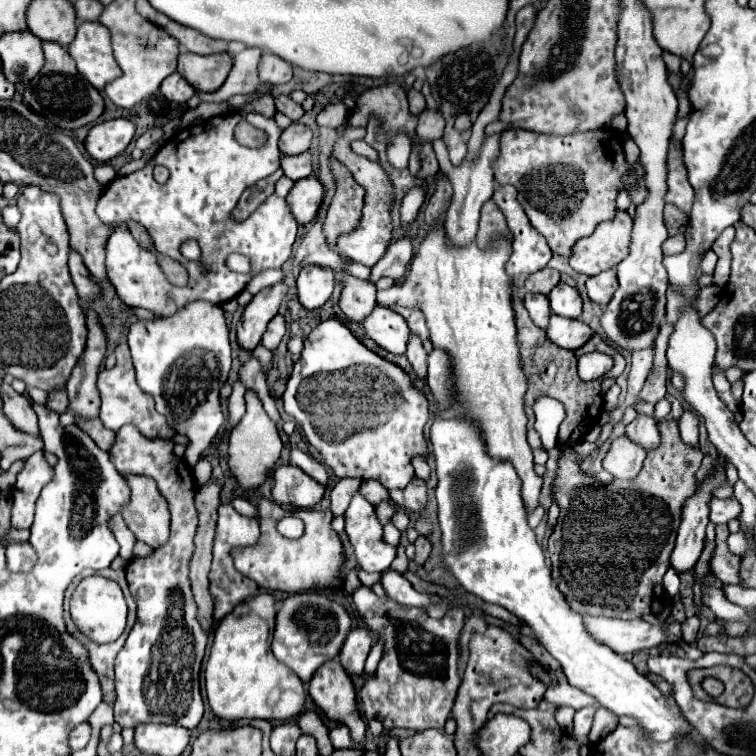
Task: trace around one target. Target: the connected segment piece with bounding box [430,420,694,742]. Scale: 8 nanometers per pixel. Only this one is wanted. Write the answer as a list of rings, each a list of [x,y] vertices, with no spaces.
[[[436,420],[430,428],[430,442],[438,472],[436,500],[438,524],[442,530],[442,560],[448,572],[462,584],[462,588],[480,596],[484,602],[504,606],[506,610],[516,614],[534,632],[536,640],[562,664],[570,686],[576,686],[582,692],[590,694],[602,708],[610,710],[618,718],[634,718],[648,740],[652,738],[654,742],[666,742],[674,736],[690,738],[694,728],[688,724],[688,720],[684,720],[676,704],[672,704],[672,700],[666,698],[656,684],[640,674],[630,660],[612,652],[606,644],[594,640],[586,630],[582,616],[570,608],[564,594],[554,586],[544,552],[536,542],[534,530],[526,522],[526,508],[520,496],[520,478],[516,476],[512,464],[492,460],[484,452],[478,430],[464,420]]]

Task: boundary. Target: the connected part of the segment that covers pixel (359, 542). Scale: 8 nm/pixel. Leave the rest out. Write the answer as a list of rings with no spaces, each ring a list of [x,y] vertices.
[[[356,492],[344,514],[346,534],[354,548],[354,556],[362,570],[384,572],[394,560],[392,546],[382,538],[382,524],[376,518],[374,506],[364,500],[362,492]]]

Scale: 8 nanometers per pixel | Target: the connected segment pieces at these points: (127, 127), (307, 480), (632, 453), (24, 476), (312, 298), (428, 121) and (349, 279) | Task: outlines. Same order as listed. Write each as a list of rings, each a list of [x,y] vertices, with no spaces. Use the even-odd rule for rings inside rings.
[[[126,118],[108,120],[102,124],[96,124],[88,132],[84,146],[86,146],[86,152],[96,162],[108,162],[128,148],[134,134],[136,134],[134,122],[130,122]]]
[[[288,464],[274,470],[272,496],[280,504],[290,504],[294,508],[312,508],[324,498],[324,486],[320,486],[298,466]]]
[[[620,436],[612,442],[602,466],[618,480],[632,480],[638,476],[644,458],[646,452],[642,448],[636,448],[626,436]]]
[[[42,452],[32,454],[26,460],[24,468],[18,472],[16,484],[10,490],[10,498],[12,498],[12,504],[14,504],[12,526],[30,528],[32,518],[34,518],[36,500],[40,496],[42,486],[48,484],[50,478],[52,478],[52,466],[48,466]]]
[[[304,266],[298,274],[298,300],[304,308],[316,310],[332,296],[336,278],[334,270],[320,266]]]
[[[426,108],[420,116],[418,116],[418,138],[420,140],[436,140],[442,136],[444,130],[444,118],[440,114],[440,110],[430,110]]]
[[[340,276],[344,282],[344,290],[340,296],[340,310],[346,314],[352,322],[364,322],[368,312],[372,312],[378,306],[376,300],[376,286],[368,280],[358,280],[354,276]]]

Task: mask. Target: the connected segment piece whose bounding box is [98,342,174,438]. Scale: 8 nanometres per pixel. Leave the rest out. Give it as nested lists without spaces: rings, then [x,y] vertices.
[[[122,342],[116,346],[116,366],[112,370],[102,370],[98,374],[98,390],[100,390],[100,398],[102,398],[102,406],[100,406],[100,420],[106,428],[110,430],[120,430],[120,426],[124,424],[134,424],[140,432],[144,432],[144,436],[152,436],[152,438],[172,438],[174,432],[168,428],[164,416],[160,416],[154,408],[154,400],[152,396],[140,392],[136,378],[132,374],[132,358],[130,358],[130,350],[128,344]]]

